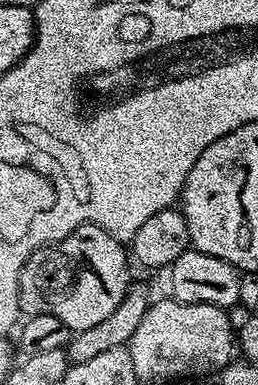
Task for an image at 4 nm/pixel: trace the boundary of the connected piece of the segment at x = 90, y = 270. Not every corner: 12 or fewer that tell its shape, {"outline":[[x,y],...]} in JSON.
{"outline":[[98,226],[27,260],[21,313],[95,328],[131,285],[130,255]]}

